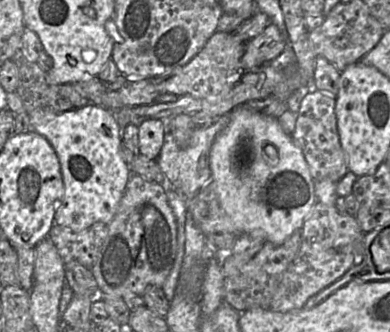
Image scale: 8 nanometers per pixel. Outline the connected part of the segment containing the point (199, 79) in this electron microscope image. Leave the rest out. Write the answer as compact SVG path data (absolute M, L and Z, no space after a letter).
M216 31L187 64L175 69L169 75L145 80L151 81L160 94L190 95L199 99L224 96L246 72L242 63L245 50L246 43L238 40L235 34Z

